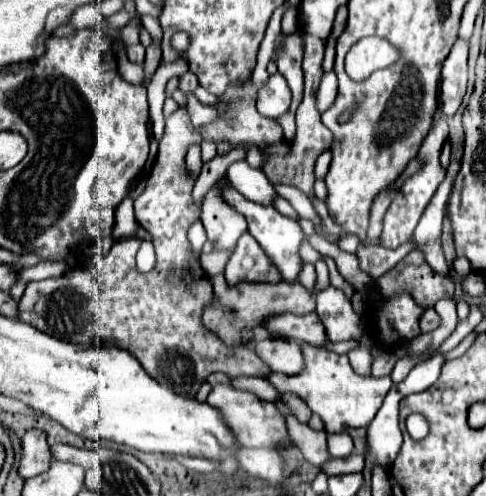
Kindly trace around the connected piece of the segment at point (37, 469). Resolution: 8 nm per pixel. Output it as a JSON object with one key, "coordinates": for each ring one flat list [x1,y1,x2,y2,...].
{"coordinates":[[31,429,21,437,21,459,17,473,21,479,31,479,49,469,51,453,47,445,47,437,43,431]]}

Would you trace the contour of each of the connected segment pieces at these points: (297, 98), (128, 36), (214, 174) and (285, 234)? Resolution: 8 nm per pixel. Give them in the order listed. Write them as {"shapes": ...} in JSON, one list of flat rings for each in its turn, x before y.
{"shapes":[[[299,33,287,35,283,49,277,53,275,63,279,73,287,79,291,91,293,91,293,103,291,107,297,109,303,99,303,71,301,71,301,57,303,57,303,39]],[[131,19,129,25,121,31,121,37,123,37,123,41,125,41,127,45,133,45,133,43,139,41,139,27,137,27,139,23,141,23,139,19]],[[235,149,235,151,227,153,227,155,217,155,217,157,213,157,211,161,203,163,203,171,201,171,201,175,197,177,195,187,193,187,193,193,191,193,191,195,193,195,193,203,201,205,203,197,217,185,217,181,221,181,221,179,225,177,227,167,229,167,235,159,241,159,241,157,245,157,245,151,243,151,243,149]],[[227,181,223,183,221,187,221,195,225,199,225,203,231,203,231,207,235,207,249,223,249,233,257,239,257,243,261,245,261,249,269,255,269,259,275,263,275,267,281,271,283,279,287,279,289,283,297,279,299,275,299,269,303,265,303,261,299,259,299,243,303,241,303,231,299,227,299,223,291,217,285,217,281,215,273,205,261,205,261,203,255,203,255,201,249,201,247,197,239,195,239,191,235,191]]]}

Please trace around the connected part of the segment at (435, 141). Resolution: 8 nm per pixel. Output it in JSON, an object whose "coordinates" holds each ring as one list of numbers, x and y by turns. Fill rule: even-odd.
{"coordinates":[[435,119,435,123,431,125,427,137,423,139,421,149,419,149,419,153,417,153,417,159,421,159,421,169,419,169,415,175,411,175,411,177,403,183,401,191,395,195,393,203,389,205,389,209,387,209,385,217,383,217,383,233,381,233,381,237,383,237,383,247,387,247,387,249,397,249,401,243,413,239,413,231,415,231,415,227,417,227,417,223,419,223,419,219,421,219,421,215,423,215,427,203,431,201,433,193,437,191,439,183,441,183,443,177,445,177,445,169,443,169,441,163,439,163,439,151,441,151,443,143,445,143,445,139,447,139,447,135,449,135,447,129,449,129,449,127,447,127,447,121,445,121,445,119]]}

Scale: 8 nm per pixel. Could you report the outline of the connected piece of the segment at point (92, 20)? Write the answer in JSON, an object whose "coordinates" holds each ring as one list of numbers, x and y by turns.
{"coordinates":[[84,5,78,7,71,15,69,24,76,30,83,28,93,28,105,21,96,6]]}

